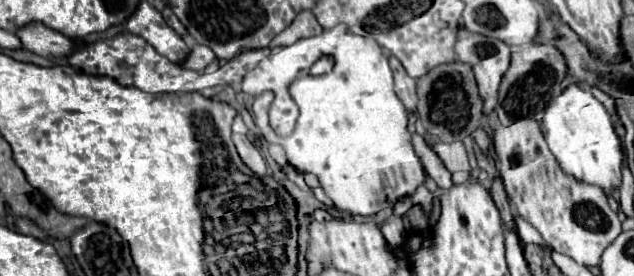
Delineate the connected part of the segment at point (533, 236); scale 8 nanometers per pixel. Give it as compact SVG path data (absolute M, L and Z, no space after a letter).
M515 214L515 224L517 224L517 234L519 234L521 242L533 242L533 244L539 244L539 246L545 244L541 234L527 220L523 220L519 214Z

